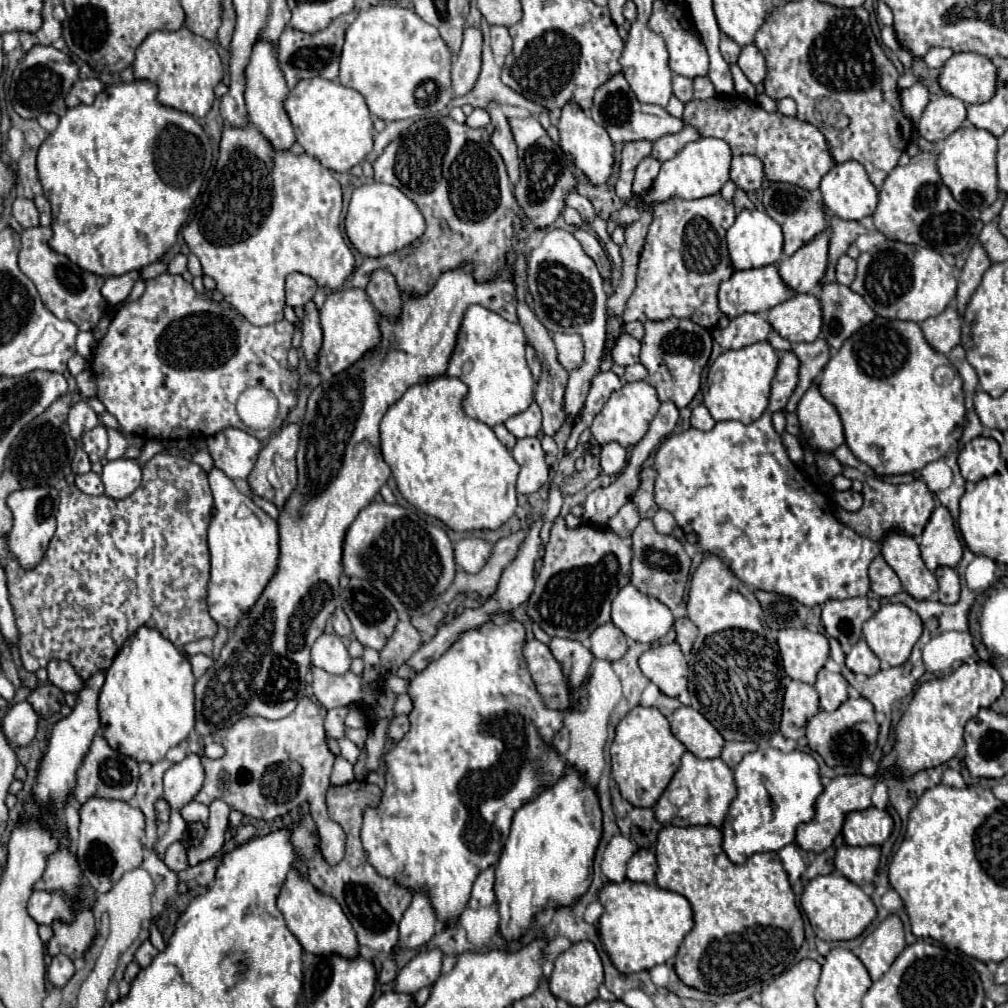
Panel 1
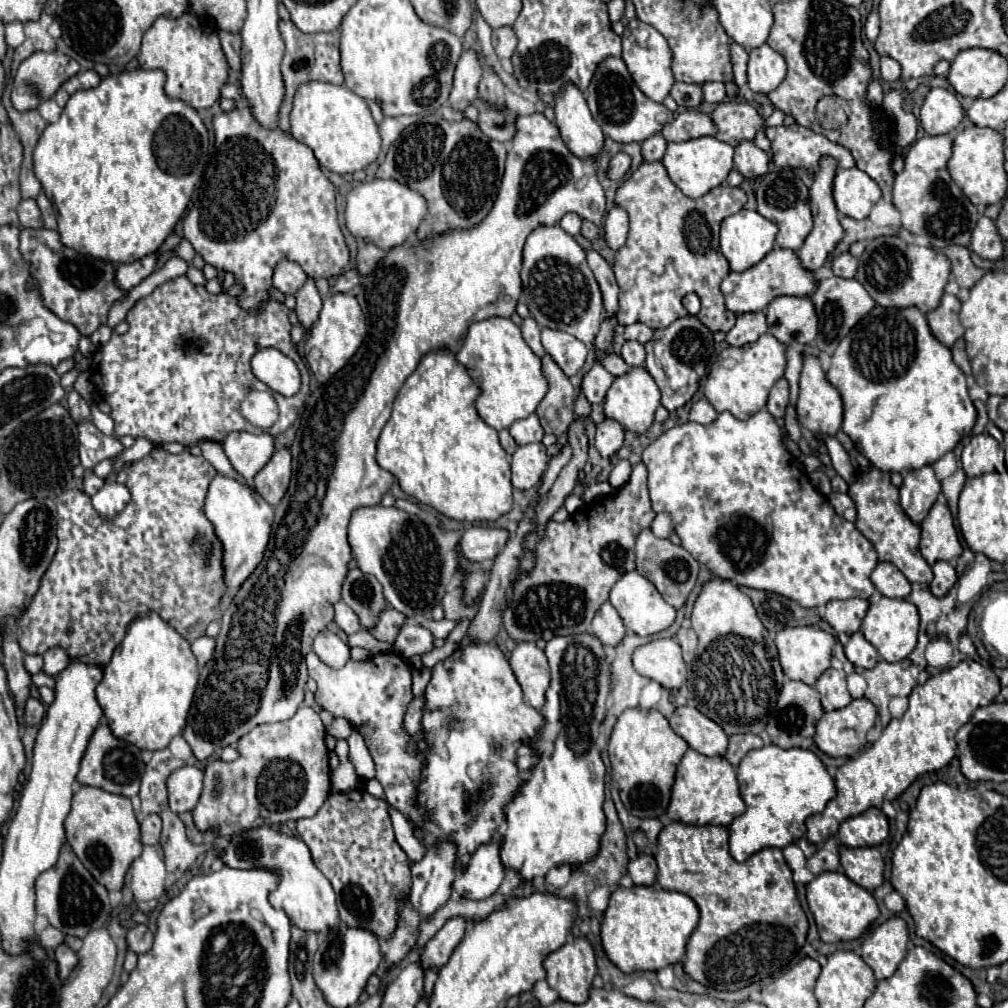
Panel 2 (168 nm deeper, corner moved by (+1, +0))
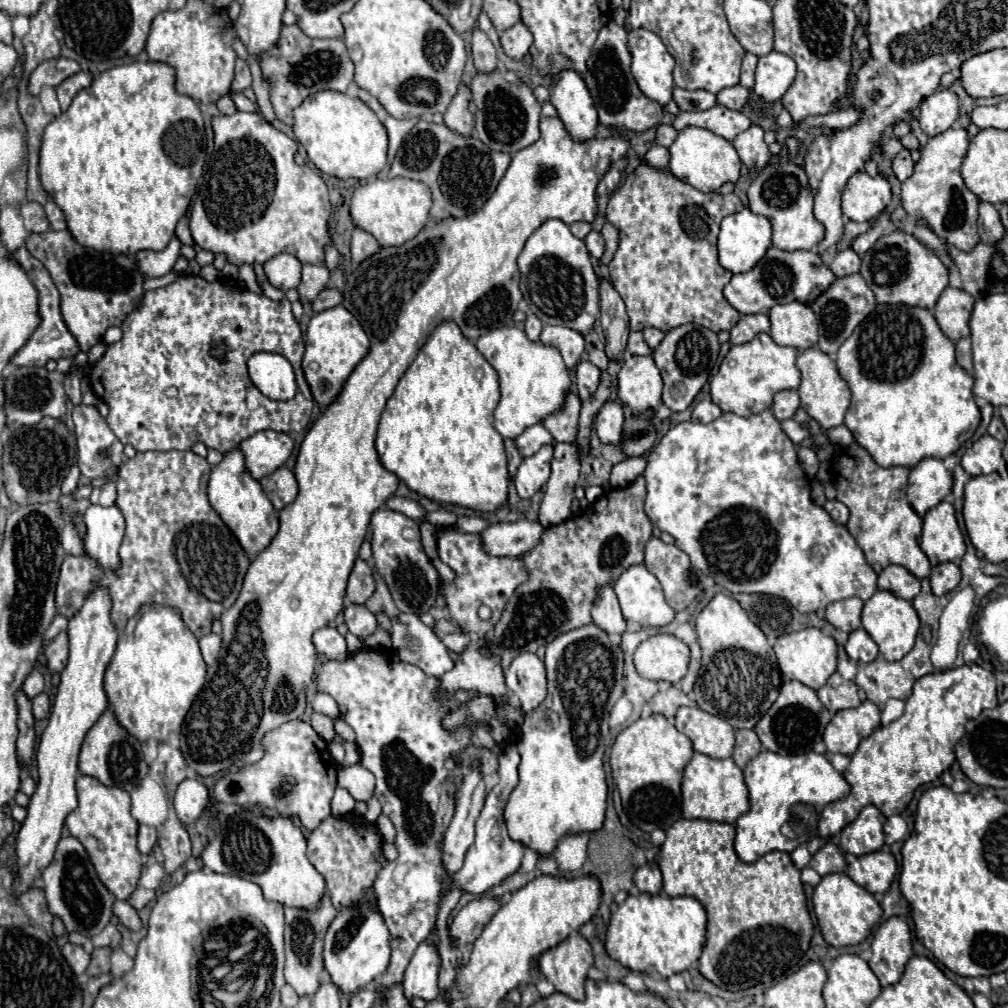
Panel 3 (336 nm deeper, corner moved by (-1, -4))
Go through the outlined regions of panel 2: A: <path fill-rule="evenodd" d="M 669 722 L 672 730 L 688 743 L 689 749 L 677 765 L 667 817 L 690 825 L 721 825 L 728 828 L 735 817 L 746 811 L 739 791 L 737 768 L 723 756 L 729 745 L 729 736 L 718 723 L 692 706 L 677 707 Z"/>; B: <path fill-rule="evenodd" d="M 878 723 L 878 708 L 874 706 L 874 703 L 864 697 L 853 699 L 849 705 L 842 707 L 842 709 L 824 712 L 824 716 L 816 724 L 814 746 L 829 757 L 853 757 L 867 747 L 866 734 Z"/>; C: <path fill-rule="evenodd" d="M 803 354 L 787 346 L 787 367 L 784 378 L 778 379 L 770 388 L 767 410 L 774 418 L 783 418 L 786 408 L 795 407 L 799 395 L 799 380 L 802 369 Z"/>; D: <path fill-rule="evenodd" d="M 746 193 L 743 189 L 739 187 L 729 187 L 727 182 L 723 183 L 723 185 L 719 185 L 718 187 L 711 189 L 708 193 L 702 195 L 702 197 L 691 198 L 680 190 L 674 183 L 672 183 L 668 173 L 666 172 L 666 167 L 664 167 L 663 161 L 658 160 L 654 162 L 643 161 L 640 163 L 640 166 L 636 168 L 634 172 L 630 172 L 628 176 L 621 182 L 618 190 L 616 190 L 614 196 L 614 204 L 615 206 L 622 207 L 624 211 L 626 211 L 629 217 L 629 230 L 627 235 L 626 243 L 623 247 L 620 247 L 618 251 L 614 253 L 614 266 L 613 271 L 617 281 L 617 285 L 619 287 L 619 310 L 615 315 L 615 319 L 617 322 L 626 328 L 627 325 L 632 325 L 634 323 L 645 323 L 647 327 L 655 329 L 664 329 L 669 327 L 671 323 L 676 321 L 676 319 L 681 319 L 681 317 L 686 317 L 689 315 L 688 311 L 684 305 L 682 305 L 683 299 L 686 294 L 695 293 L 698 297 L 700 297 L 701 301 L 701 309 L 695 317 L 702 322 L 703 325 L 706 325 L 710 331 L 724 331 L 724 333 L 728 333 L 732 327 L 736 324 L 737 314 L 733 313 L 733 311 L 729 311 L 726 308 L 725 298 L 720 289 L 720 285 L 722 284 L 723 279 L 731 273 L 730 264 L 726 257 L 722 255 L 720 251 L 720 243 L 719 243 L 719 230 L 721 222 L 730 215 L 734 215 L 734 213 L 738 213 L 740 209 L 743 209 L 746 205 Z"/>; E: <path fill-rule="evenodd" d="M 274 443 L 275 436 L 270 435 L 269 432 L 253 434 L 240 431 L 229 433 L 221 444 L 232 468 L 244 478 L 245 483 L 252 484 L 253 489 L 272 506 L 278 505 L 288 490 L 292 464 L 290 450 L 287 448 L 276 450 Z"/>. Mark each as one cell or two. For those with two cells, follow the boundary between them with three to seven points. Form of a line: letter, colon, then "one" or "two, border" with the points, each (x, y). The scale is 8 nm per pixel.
A: two, border (689, 748), (691, 747), (708, 756), (722, 756)
B: one
C: two, border (784, 377), (788, 384), (789, 405)
D: one
E: two, border (275, 449), (270, 458), (253, 477), (252, 483)

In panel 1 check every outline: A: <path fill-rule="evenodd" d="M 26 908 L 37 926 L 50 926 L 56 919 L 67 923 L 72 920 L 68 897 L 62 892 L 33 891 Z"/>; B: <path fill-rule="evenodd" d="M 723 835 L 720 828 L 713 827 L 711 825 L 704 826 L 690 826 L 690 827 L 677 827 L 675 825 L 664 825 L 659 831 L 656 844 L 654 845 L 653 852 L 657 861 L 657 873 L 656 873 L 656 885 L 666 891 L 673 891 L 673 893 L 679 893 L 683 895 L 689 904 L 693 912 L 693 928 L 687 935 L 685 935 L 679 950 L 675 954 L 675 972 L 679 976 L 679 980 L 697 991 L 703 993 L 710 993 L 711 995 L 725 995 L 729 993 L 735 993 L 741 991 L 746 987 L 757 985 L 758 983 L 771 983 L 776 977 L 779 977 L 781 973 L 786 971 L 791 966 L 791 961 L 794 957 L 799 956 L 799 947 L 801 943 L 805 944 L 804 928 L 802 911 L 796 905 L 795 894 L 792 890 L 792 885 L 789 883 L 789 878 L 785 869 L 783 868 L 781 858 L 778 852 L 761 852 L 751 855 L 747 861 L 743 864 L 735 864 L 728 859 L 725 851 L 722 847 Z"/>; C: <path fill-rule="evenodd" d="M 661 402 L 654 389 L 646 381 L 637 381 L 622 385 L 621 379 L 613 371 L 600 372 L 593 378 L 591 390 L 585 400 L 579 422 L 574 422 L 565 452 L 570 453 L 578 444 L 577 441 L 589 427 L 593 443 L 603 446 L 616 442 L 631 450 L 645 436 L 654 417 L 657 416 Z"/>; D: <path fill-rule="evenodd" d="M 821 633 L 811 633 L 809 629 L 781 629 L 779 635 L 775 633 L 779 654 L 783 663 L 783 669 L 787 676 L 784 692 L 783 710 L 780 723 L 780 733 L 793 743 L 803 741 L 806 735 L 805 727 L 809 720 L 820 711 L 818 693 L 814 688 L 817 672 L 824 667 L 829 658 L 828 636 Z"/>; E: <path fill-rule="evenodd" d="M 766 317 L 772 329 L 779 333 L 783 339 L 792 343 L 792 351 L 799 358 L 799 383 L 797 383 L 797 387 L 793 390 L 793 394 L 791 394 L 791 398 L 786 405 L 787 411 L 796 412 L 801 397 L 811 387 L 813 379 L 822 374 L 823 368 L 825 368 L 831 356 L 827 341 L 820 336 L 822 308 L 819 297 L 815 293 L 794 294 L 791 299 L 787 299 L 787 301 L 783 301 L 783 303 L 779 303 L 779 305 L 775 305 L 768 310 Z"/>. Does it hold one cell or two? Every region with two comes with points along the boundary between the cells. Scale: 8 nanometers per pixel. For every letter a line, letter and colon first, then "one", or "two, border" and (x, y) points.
A: one
B: one
C: two, border (623, 386), (616, 390), (602, 405), (589, 427)
D: two, border (787, 679), (802, 680), (813, 685)
E: two, border (819, 336), (813, 341), (799, 342), (793, 347)

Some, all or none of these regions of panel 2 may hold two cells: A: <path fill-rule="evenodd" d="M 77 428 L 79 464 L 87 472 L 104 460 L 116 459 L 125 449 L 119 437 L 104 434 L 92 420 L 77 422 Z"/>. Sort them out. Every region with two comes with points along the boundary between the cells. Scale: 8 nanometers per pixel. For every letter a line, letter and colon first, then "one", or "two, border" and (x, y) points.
A: one

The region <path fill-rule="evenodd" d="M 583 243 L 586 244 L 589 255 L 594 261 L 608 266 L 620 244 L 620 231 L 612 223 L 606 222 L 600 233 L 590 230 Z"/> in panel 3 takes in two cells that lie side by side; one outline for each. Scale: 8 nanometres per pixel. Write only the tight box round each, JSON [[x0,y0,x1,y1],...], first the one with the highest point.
[[598,222,620,266],[583,230,605,262]]

